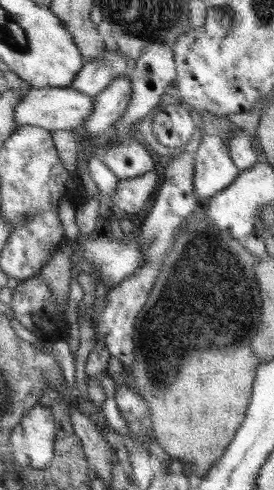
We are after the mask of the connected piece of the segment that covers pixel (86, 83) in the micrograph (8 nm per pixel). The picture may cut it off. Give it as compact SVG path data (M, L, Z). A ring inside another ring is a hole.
M107 49L99 55L99 59L85 63L80 72L75 74L69 87L95 97L105 90L115 79L129 72L127 62L119 52Z

